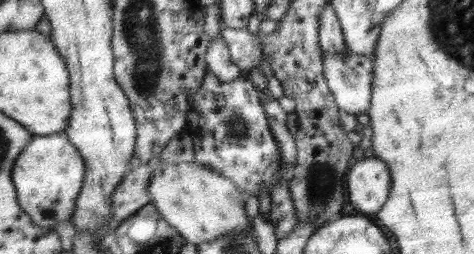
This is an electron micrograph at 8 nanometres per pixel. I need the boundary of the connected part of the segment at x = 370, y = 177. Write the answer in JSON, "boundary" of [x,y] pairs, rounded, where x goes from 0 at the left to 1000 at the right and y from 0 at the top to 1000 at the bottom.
{"boundary":[[[793,618],[753,634],[734,673],[732,764],[757,831],[791,846],[816,795],[825,736],[821,657]]]}

